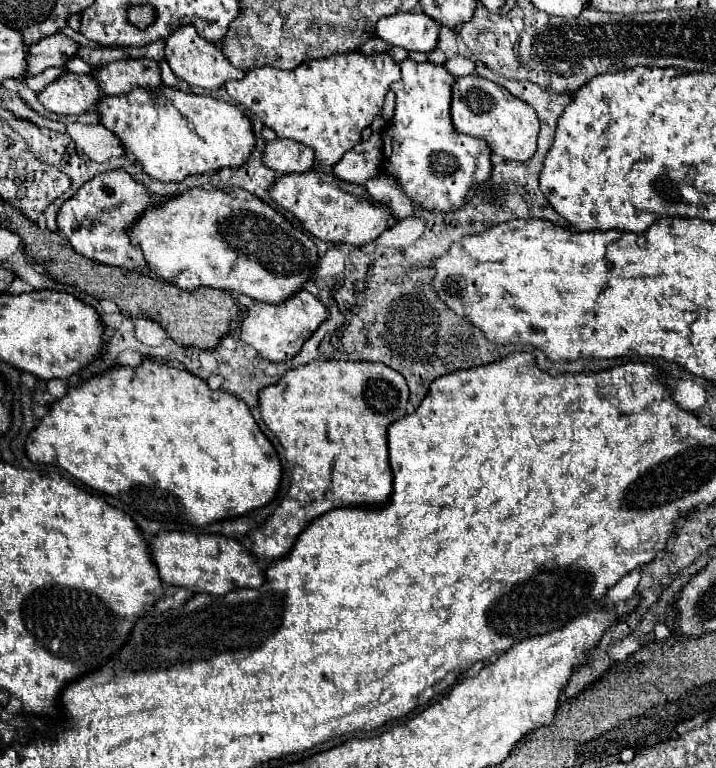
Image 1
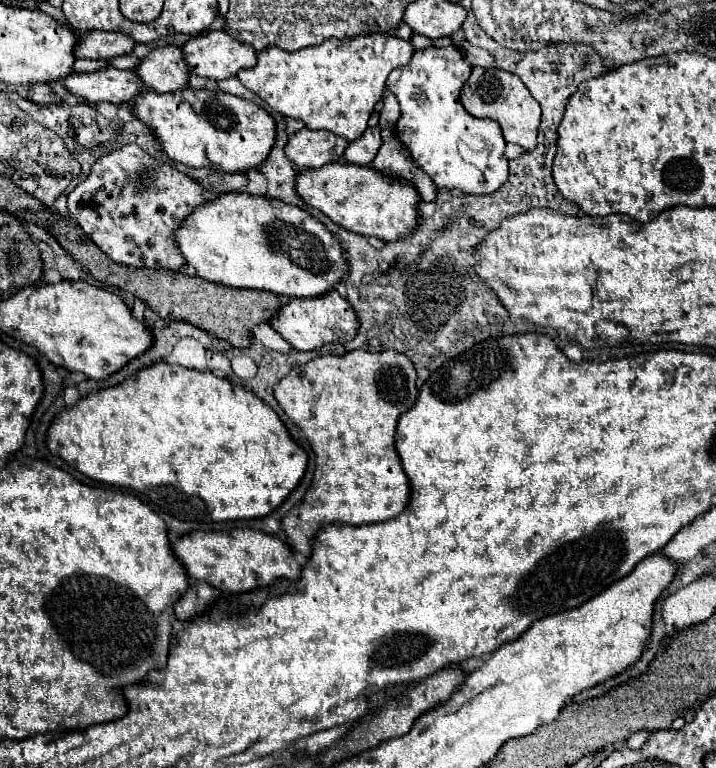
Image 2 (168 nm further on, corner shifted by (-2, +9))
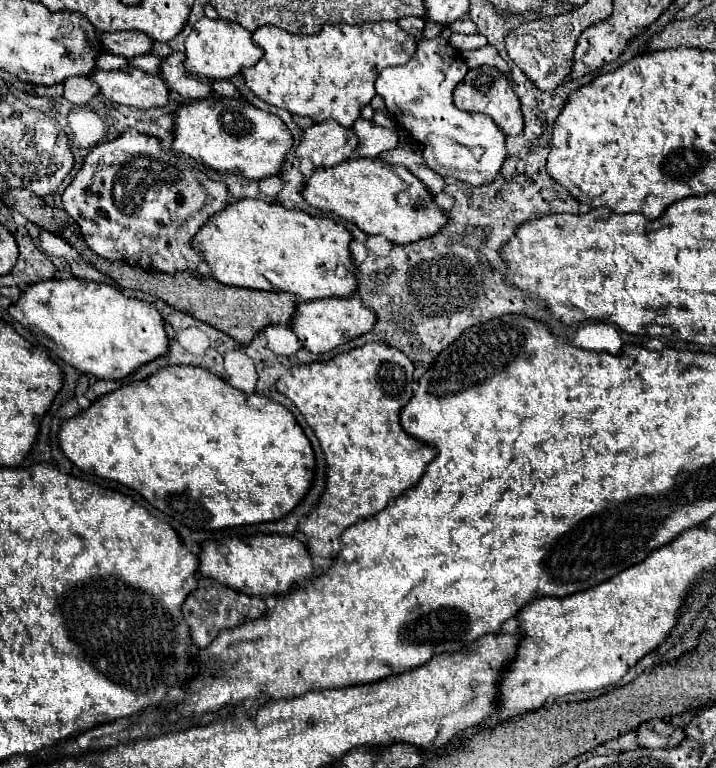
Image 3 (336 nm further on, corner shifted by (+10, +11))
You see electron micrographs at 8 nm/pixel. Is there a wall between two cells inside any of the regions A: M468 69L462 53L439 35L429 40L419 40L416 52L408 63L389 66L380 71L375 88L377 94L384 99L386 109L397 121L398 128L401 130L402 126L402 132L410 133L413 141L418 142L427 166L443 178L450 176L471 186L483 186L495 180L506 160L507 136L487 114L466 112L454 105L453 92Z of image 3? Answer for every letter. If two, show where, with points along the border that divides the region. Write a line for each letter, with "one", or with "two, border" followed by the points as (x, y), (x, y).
A: one

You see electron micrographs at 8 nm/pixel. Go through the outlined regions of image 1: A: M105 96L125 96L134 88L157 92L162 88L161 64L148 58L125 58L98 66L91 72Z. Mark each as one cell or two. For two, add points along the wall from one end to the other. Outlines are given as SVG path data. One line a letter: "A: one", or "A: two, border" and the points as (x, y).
A: one

